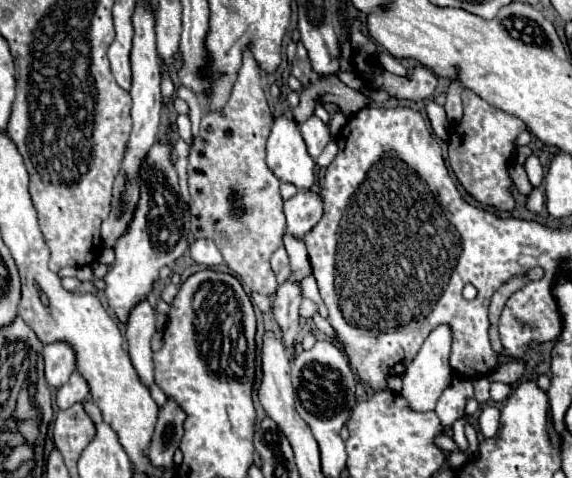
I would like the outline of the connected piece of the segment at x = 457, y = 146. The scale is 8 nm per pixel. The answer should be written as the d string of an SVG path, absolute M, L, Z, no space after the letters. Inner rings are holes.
M468 89L462 91L462 107L464 107L464 115L448 137L450 167L470 197L498 211L512 213L516 201L512 195L514 183L508 173L508 163L516 151L514 141L522 131L526 131L526 125L518 117L488 105L484 99L480 99L474 91ZM456 133L460 135L458 141L456 141Z

